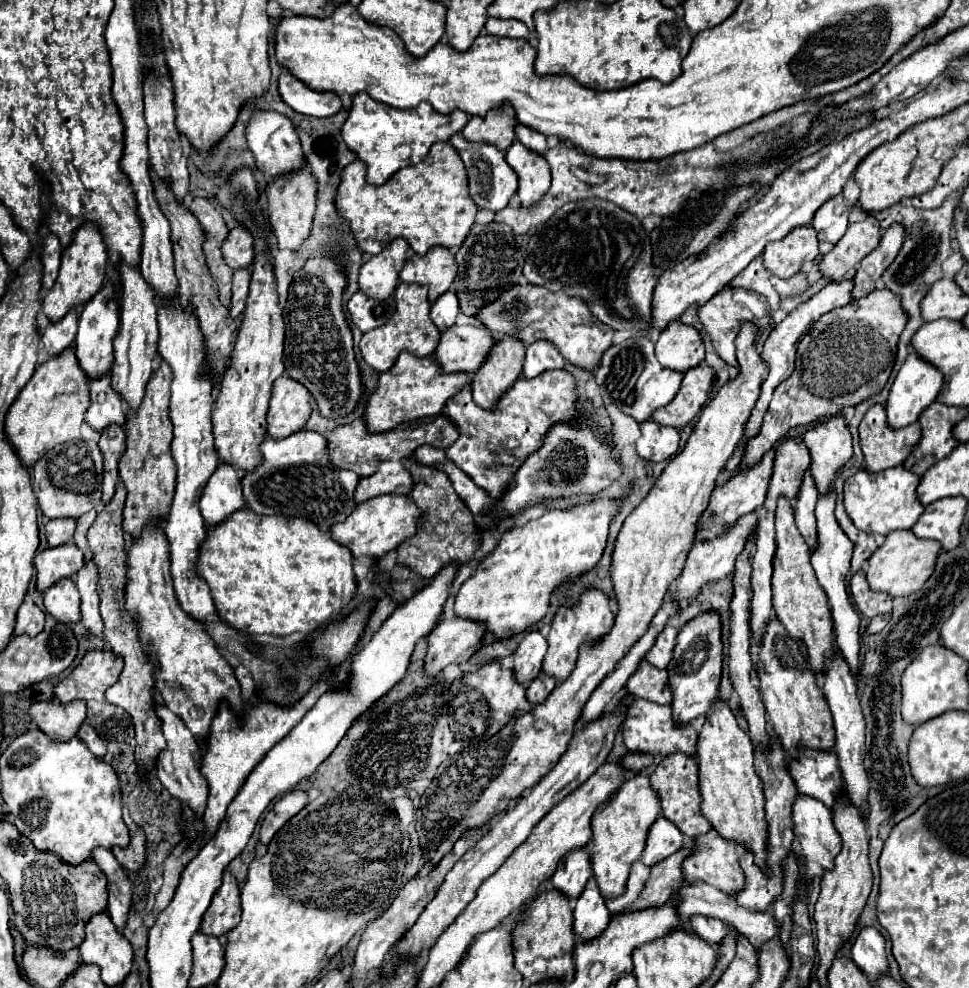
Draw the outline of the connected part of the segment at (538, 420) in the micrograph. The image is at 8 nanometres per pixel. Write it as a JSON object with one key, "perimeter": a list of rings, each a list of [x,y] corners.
{"perimeter":[[[564,369],[544,371],[534,379],[516,379],[516,383],[502,393],[496,407],[482,409],[472,399],[472,389],[466,385],[452,397],[452,403],[444,405],[444,413],[456,425],[460,441],[446,451],[448,461],[456,463],[476,485],[480,485],[492,499],[504,493],[512,481],[512,473],[522,465],[524,457],[536,449],[540,437],[548,431],[548,425],[556,421],[574,419],[576,387],[574,377]]]}

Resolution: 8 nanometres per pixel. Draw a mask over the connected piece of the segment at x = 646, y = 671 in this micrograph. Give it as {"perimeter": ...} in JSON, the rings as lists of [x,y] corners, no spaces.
{"perimeter":[[[642,661],[638,665],[638,669],[628,677],[626,689],[628,693],[660,703],[660,705],[668,705],[672,701],[672,693],[666,685],[668,681],[668,673],[660,671],[652,665],[646,665],[646,661]]]}

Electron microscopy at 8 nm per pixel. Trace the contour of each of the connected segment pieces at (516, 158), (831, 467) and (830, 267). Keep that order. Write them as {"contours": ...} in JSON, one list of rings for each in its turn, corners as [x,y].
{"contours":[[[[514,141],[514,145],[506,151],[508,165],[518,175],[518,199],[522,207],[534,207],[540,203],[544,193],[550,187],[550,169],[544,157],[536,157],[536,153],[528,153],[524,145]]],[[[842,415],[820,421],[814,429],[802,433],[808,445],[812,465],[810,475],[820,493],[826,493],[834,481],[834,473],[852,457],[852,437]]],[[[866,215],[866,219],[858,223],[850,223],[846,235],[828,251],[820,263],[818,269],[822,277],[840,281],[844,279],[860,259],[864,259],[876,245],[880,243],[880,225],[872,215]]]]}

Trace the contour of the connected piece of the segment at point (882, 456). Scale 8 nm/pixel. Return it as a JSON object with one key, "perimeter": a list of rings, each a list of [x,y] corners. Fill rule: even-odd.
{"perimeter":[[[884,405],[870,407],[860,423],[860,447],[864,453],[864,469],[870,473],[880,473],[902,465],[918,441],[918,423],[912,423],[902,429],[888,429]]]}

